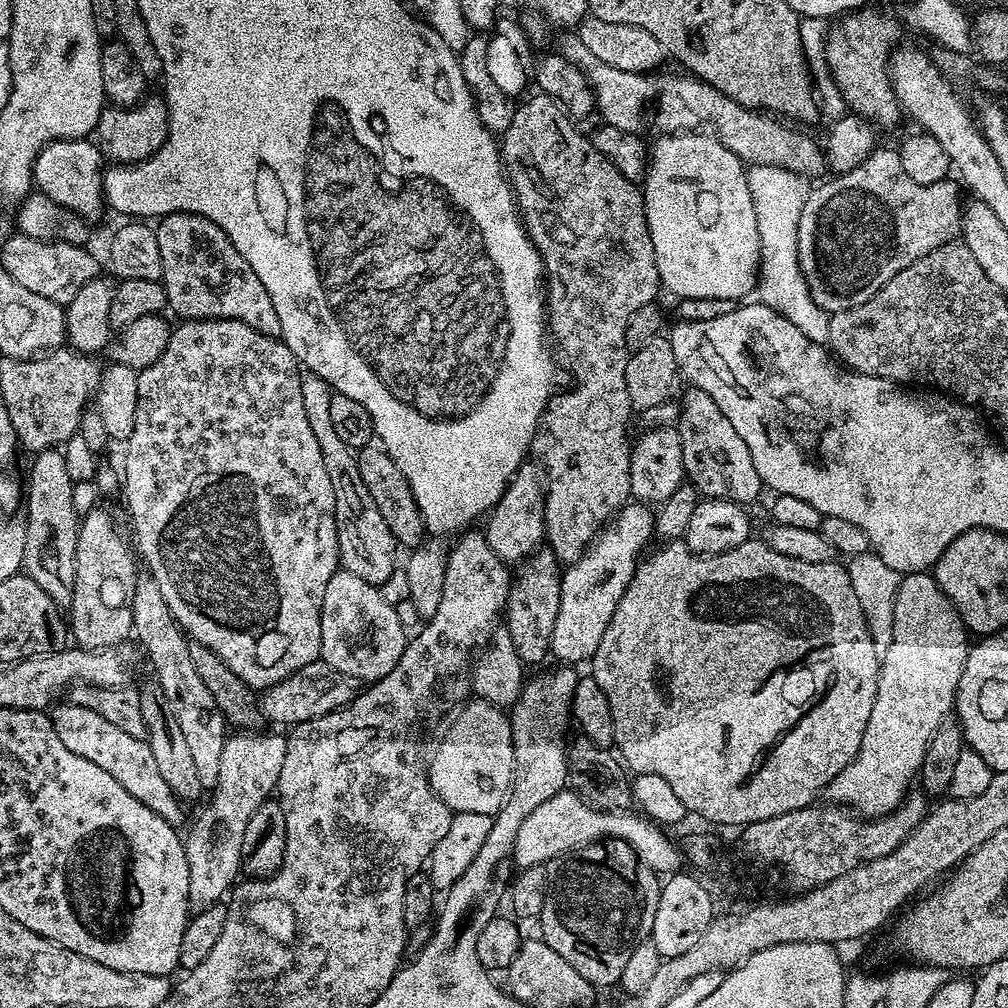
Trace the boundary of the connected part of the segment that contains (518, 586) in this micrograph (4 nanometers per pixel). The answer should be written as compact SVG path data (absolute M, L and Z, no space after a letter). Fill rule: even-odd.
M537 550L519 565L520 573L515 573L509 590L506 615L507 639L514 642L514 650L520 663L525 666L540 664L549 659L552 650L554 620L560 609L561 561L551 550Z

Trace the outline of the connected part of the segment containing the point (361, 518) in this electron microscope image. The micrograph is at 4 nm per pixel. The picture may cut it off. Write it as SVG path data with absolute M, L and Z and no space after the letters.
M301 371L302 406L306 406L306 418L310 422L310 430L314 430L314 438L318 438L318 450L322 450L322 462L326 466L326 475L330 477L330 486L334 486L334 514L336 515L336 537L340 551L340 563L343 571L362 578L367 584L383 586L398 566L396 548L398 542L386 526L386 518L374 506L374 498L366 490L362 482L362 474L358 474L356 452L334 431L330 419L330 402L334 395L331 386L318 374Z

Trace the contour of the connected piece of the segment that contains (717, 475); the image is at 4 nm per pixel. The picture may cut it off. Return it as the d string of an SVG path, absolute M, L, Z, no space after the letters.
M689 387L679 404L678 431L687 483L692 484L701 497L709 500L729 500L748 506L751 500L758 499L762 485L758 470L754 470L754 458L750 458L750 446L738 438L738 430L730 426L726 414L718 410L714 398L701 388Z

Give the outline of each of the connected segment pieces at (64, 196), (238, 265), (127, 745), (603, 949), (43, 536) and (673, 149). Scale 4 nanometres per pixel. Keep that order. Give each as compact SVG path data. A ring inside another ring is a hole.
M91 139L60 140L47 145L37 156L35 165L34 184L41 193L49 196L54 203L66 210L80 216L87 222L94 222L103 212L106 212L106 201L104 199L104 174L106 171L106 160L100 153L100 147Z
M204 216L159 217L154 231L162 254L162 283L168 308L185 320L236 320L268 337L281 337L281 323L266 288L225 232Z
M75 702L59 704L51 709L50 715L54 730L58 738L62 738L66 750L74 750L78 758L86 758L86 762L94 762L94 766L102 766L102 770L106 770L106 774L110 774L110 778L114 778L114 782L121 784L127 792L134 794L138 802L150 806L150 810L154 810L154 814L163 820L176 822L180 816L181 801L172 793L170 786L166 786L166 778L162 778L158 771L158 762L154 762L154 754L148 743L140 736L118 730L114 722L106 722L106 718L94 710Z
M603 838L593 843L581 844L581 846L573 848L563 855L551 857L546 867L548 869L548 893L546 894L546 902L542 906L542 914L538 917L539 935L550 946L550 950L554 950L554 954L562 954L562 958L566 958L566 962L570 962L570 966L574 966L574 970L578 970L578 974L582 974L597 989L608 988L611 984L613 986L619 985L622 978L622 969L626 967L630 954L634 954L636 947L645 943L651 937L654 914L658 910L658 898L662 887L657 873L641 864L637 850L628 841L615 838Z
M49 450L35 453L32 464L32 477L28 480L28 520L23 521L25 528L25 550L22 555L22 572L38 586L46 580L60 580L58 566L58 544L56 540L78 542L81 517L76 516L76 496L72 493L74 482L68 473L68 458L63 451Z
M661 135L660 141L651 145L648 175L642 181L644 211L648 213L648 229L654 242L660 282L676 298L726 298L740 302L751 288L753 291L757 287L760 275L758 218L754 218L746 165L726 150L715 135L692 135Z

